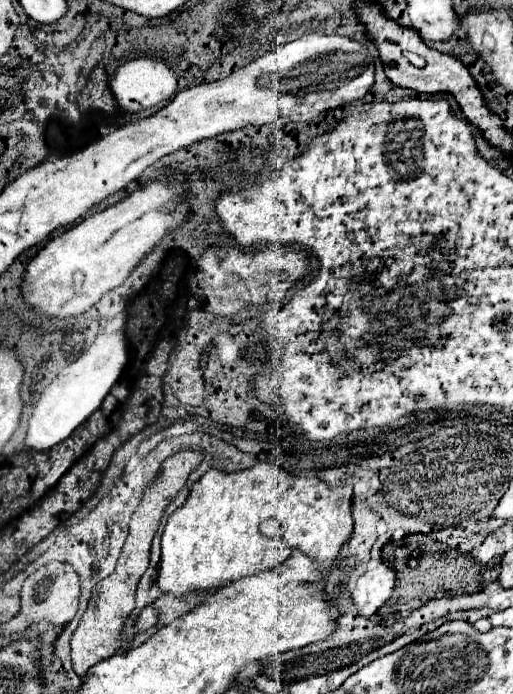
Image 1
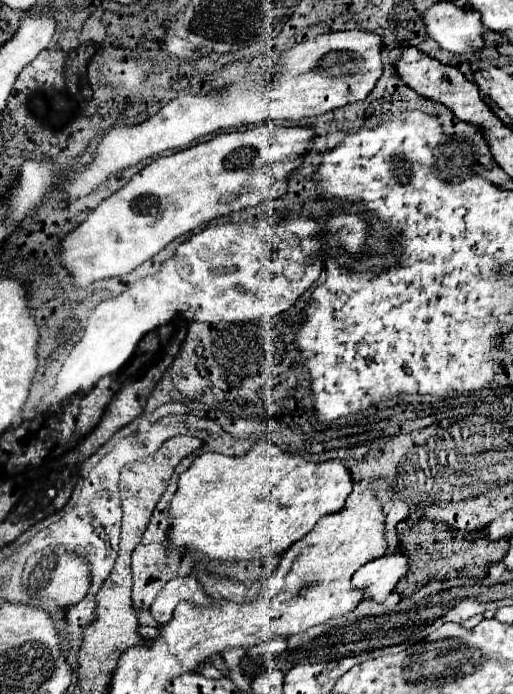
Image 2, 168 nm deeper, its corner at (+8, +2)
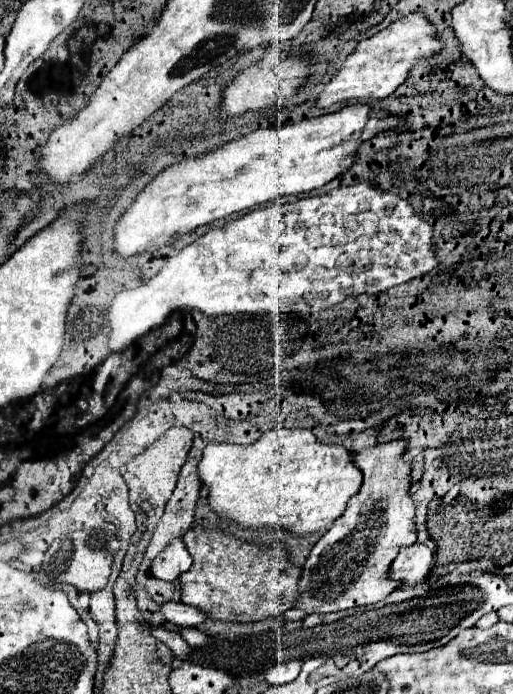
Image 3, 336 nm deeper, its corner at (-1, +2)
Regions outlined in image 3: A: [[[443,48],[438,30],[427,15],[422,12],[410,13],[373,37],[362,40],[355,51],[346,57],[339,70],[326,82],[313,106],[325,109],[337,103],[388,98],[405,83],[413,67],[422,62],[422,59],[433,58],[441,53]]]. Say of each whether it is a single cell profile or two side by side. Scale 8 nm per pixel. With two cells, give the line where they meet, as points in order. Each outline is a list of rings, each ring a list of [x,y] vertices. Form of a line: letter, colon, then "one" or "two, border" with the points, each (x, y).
A: one

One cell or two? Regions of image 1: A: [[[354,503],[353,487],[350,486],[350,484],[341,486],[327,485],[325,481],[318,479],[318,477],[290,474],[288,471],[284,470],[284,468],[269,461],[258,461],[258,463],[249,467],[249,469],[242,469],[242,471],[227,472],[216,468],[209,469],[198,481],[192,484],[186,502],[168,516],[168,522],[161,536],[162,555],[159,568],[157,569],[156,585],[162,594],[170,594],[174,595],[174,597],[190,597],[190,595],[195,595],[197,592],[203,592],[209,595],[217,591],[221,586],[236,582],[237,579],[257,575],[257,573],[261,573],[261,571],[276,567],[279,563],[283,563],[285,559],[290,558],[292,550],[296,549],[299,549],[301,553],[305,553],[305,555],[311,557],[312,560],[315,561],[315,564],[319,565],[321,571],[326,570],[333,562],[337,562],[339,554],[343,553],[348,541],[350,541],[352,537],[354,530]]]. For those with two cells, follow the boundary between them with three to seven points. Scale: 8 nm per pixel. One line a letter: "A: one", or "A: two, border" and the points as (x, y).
A: one

